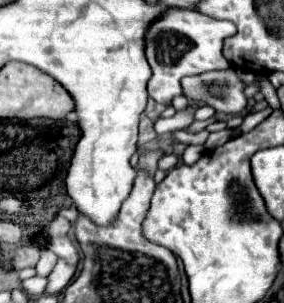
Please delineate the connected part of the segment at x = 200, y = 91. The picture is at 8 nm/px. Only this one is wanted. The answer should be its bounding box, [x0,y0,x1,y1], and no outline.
[183,69,247,113]

